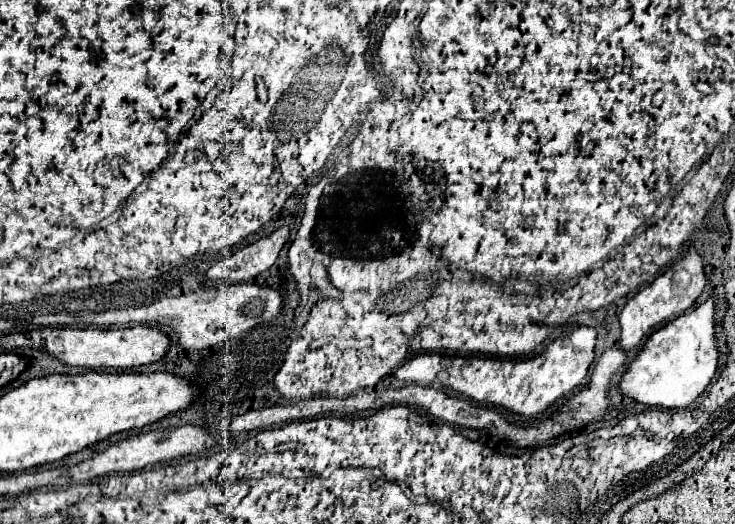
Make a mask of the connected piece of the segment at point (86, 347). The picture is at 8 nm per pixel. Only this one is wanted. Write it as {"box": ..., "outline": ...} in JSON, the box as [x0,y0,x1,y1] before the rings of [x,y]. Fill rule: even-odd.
{"box":[42,325,170,369],"outline":[[[134,325],[120,329],[70,329],[46,328],[42,331],[45,348],[52,349],[52,355],[58,355],[62,363],[76,367],[118,367],[130,369],[148,363],[160,361],[170,349],[170,339],[156,327]],[[58,331],[58,333],[56,333]]]}

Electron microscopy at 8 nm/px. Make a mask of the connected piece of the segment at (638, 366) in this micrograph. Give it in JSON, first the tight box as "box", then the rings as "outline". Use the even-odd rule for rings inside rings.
{"box":[620,299,718,409],"outline":[[[708,299],[648,337],[642,351],[624,371],[620,393],[644,405],[682,409],[694,403],[696,397],[706,389],[716,375],[716,367],[718,349],[714,339],[714,299]]]}

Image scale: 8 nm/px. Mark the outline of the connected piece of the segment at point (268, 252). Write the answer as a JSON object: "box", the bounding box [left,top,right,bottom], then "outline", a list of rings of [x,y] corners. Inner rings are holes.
{"box":[206,227,290,283],"outline":[[[280,227],[272,235],[258,239],[256,243],[236,251],[224,261],[218,261],[214,267],[208,269],[206,275],[210,279],[230,279],[234,283],[254,279],[256,275],[260,275],[262,271],[270,269],[276,263],[278,253],[288,241],[288,237],[290,237],[288,227]]]}

